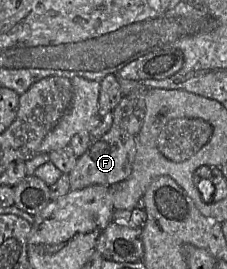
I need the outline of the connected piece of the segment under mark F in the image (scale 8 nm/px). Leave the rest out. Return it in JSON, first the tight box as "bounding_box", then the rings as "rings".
{"bounding_box":[68,85,147,190],"rings":[[[140,85],[139,89],[123,96],[112,111],[111,128],[100,138],[91,139],[87,150],[77,158],[75,167],[68,173],[71,190],[80,190],[92,185],[111,187],[129,177],[136,153],[137,136],[145,116],[147,89]]]}

